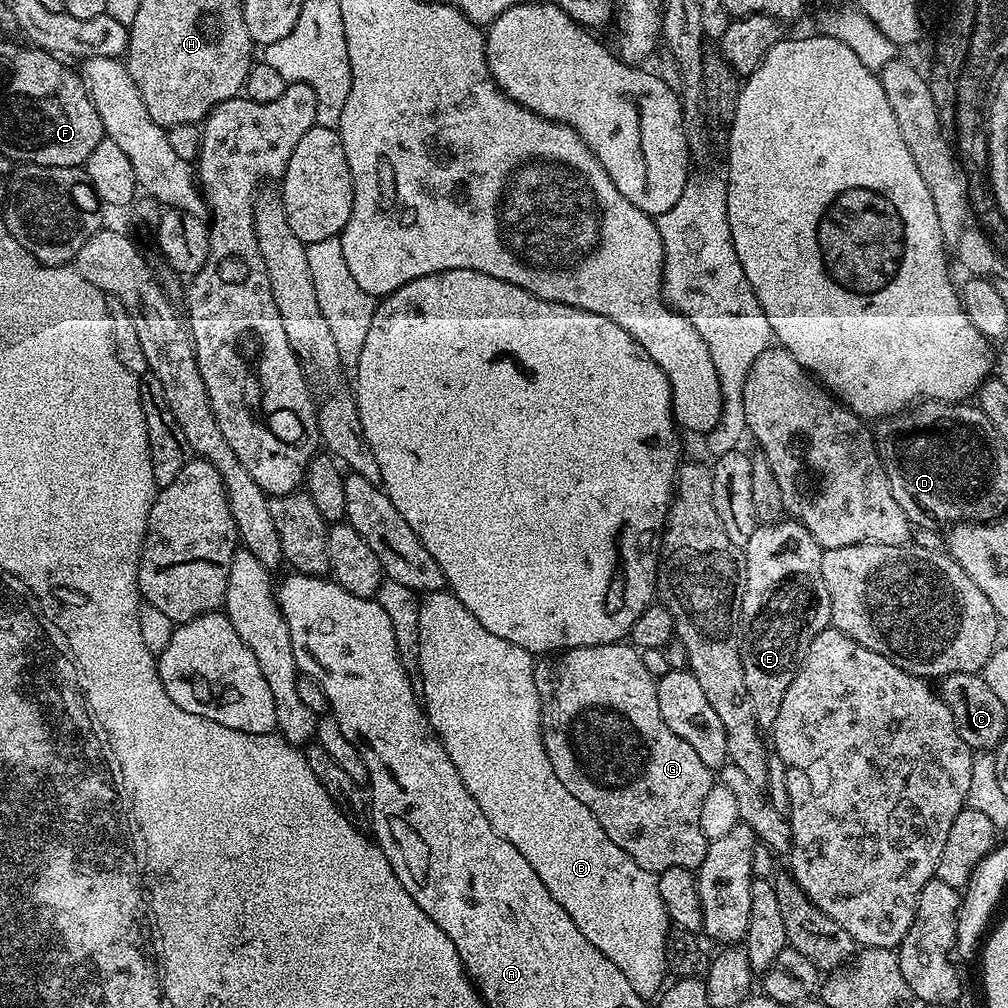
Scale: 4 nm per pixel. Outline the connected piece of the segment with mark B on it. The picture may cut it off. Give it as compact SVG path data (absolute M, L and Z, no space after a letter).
M445 590L426 592L420 596L418 658L424 687L422 703L425 712L428 713L428 721L431 722L436 737L442 742L446 754L450 754L450 762L454 762L454 770L462 774L462 782L466 782L466 790L470 790L474 802L482 806L482 814L486 814L486 822L490 822L490 826L494 826L496 833L506 838L506 842L510 842L514 850L518 850L518 854L526 858L526 862L530 862L534 874L542 878L542 886L550 890L554 902L558 902L558 906L562 906L566 914L574 918L574 926L578 926L578 930L586 934L586 942L602 950L602 954L606 954L606 958L610 958L610 962L614 962L614 966L618 966L618 970L626 974L626 982L634 986L634 994L645 998L655 997L665 987L664 976L669 975L666 966L666 934L670 921L666 914L666 906L662 906L662 894L658 894L658 875L650 870L642 870L642 866L638 866L638 862L634 862L634 858L630 858L630 854L626 854L622 846L614 846L606 830L602 830L598 818L594 818L594 814L586 810L586 806L582 806L582 802L578 802L578 798L574 798L574 794L570 794L570 790L566 790L562 782L558 782L558 774L554 774L554 766L550 766L550 758L546 754L546 746L540 733L540 699L536 685L536 664L533 653L522 650L522 646L514 646L514 642L506 642L506 638L498 638L498 634L490 634L490 630L486 630L486 626L482 626L482 622L478 622L478 618L474 618L474 614L470 614L470 610L462 606L462 602L458 602L453 592Z

